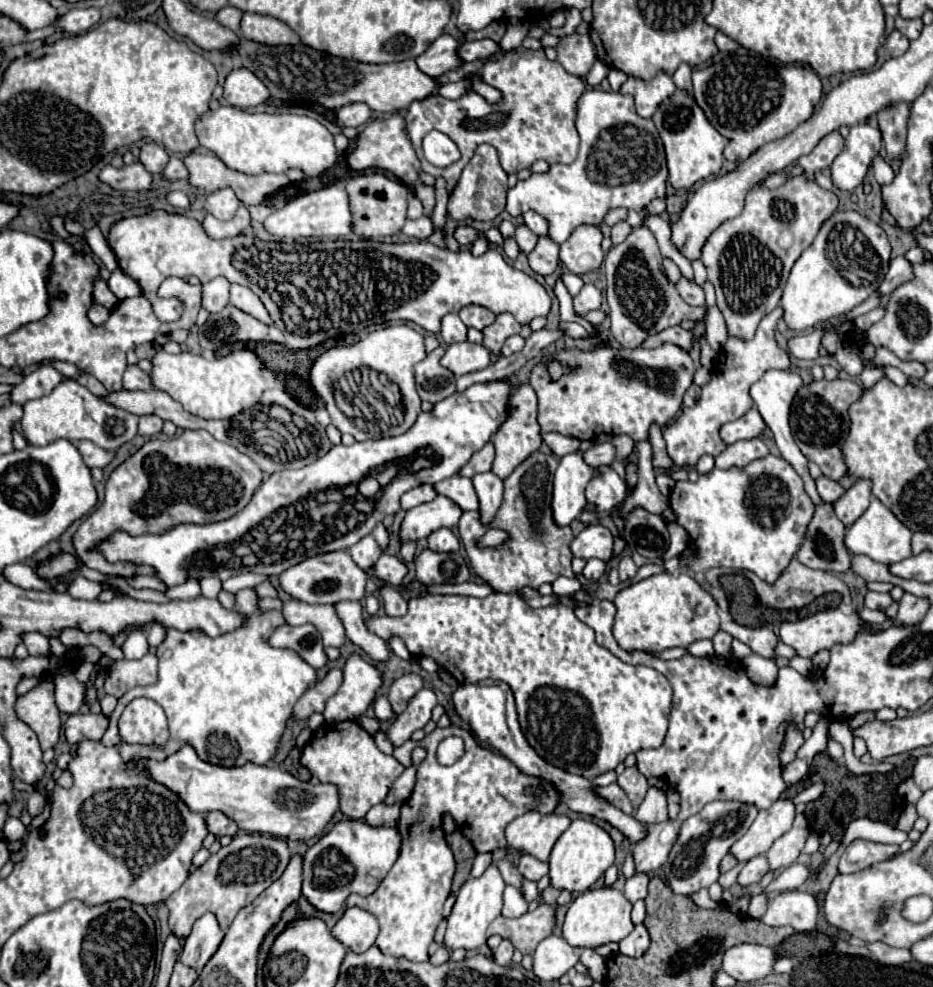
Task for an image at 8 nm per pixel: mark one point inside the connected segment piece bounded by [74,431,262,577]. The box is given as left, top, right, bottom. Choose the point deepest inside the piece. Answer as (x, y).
(152, 491)

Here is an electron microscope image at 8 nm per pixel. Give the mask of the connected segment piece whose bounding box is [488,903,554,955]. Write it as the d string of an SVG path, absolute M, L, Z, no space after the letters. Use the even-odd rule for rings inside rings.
M538 905L538 909L524 913L518 919L506 919L506 917L496 917L490 927L488 927L488 937L490 935L500 935L512 945L526 953L534 953L536 945L546 939L552 933L554 927L554 907L552 905Z

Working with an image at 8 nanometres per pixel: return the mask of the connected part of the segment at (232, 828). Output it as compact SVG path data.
M210 811L206 813L206 825L208 825L208 831L216 837L222 837L222 835L234 835L238 831L236 823L232 819L228 819L224 813L220 811Z

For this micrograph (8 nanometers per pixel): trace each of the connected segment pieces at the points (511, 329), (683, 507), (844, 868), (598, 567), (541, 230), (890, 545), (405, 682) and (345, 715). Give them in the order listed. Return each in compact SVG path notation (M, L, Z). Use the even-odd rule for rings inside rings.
M502 313L496 317L496 321L492 325L488 325L482 333L484 333L484 345L494 353L500 355L500 347L504 345L504 341L512 335L518 335L522 329L522 325L510 315L510 313Z
M774 455L756 459L748 463L742 471L714 469L708 475L700 475L696 483L680 481L670 493L670 505L678 515L678 523L688 531L690 545L698 551L698 559L682 561L682 565L690 565L692 571L698 575L712 567L746 569L756 573L762 581L768 581L768 585L772 585L772 581L776 581L780 573L784 573L788 561L792 561L798 553L808 531L808 521L814 513L814 505L804 493L798 473L792 469L792 465L788 465L788 461Z
M856 839L844 849L838 871L840 873L858 873L876 861L894 857L896 853L898 853L898 845L882 845L882 843L870 843L864 839Z
M588 559L582 575L584 575L586 579L598 581L598 579L604 575L604 571L606 571L606 563L604 563L604 561L600 561L600 559Z
M536 211L524 213L524 221L526 221L528 229L532 229L532 231L534 231L536 235L540 235L540 237L544 237L544 235L548 233L548 221L546 221L542 215L538 215Z
M872 499L870 507L864 511L864 515L852 527L848 527L844 543L850 553L866 555L884 565L894 565L912 555L910 539L912 539L912 531L886 505L882 505L878 499Z
M408 673L408 675L402 675L400 679L396 679L388 691L388 699L392 703L392 711L396 715L400 715L406 707L408 707L408 701L422 689L422 677L414 675L414 673Z
M352 655L346 661L342 673L344 681L338 693L328 699L326 709L322 713L326 723L354 721L356 717L360 717L372 703L376 689L382 683L378 669L366 663L360 655Z

